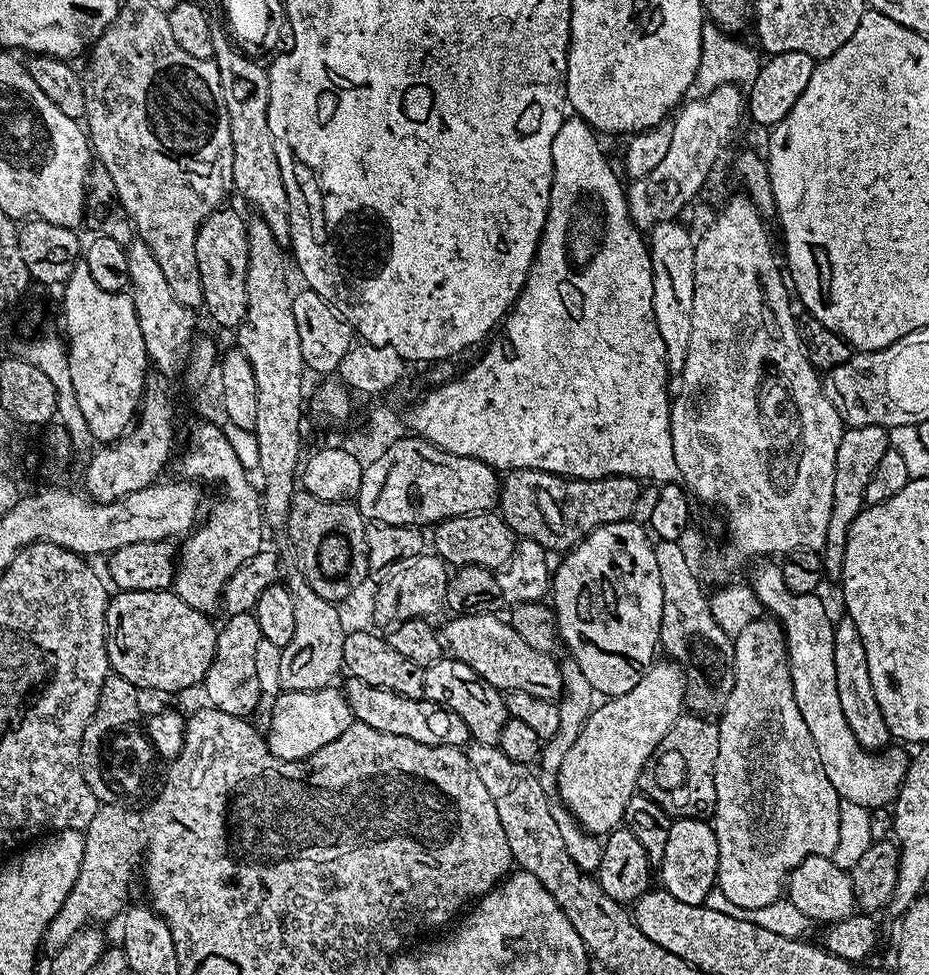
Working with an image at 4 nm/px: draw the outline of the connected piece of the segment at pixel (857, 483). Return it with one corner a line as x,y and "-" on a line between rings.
878,426
845,427
838,442
838,454
834,458
834,502
830,510
830,526
826,526
826,542
822,549
824,570
829,581
839,581
840,572
844,568
850,526
866,507
866,485
870,483
870,478
874,478
878,461
882,454
886,454
888,447
888,429

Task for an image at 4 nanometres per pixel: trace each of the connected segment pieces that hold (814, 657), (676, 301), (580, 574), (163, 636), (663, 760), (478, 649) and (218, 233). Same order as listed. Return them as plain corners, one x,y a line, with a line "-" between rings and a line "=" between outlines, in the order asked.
777,563
764,567
754,581
753,588
761,609
769,612
781,623
787,646
794,700
801,711
810,736
817,747
822,770
841,801
850,801
873,811
889,807
895,800
908,769
909,753
905,747
894,744
873,752
863,748
847,725
846,716
839,704
837,679
834,667
835,621
819,593
796,596
786,586
=
679,221
658,223
648,234
651,254
651,281
653,283
654,322
658,322
658,334
662,334
662,343
666,345
666,362
669,373
678,374
686,366
686,354
690,350
690,329
694,327
694,250
695,237
=
623,520
607,524
601,528
596,528
588,536
585,536
575,548
565,555
564,561
558,570
551,577
550,603
556,610
556,621
563,647
568,647
567,655
577,660
582,668
582,673
586,674
586,679
596,694
604,698
621,696
634,686
647,674
658,656
658,645
660,642
660,623
662,622
662,578
658,574
658,558
653,541
646,531
645,525
637,524
635,520
=
165,590
163,592
126,592
117,591
115,595
108,601
108,609
106,610
106,618
104,619
104,629
108,637
106,638
106,650
108,651
108,667
115,675
126,678
126,682
135,684
141,690
153,688
156,692
184,692
187,688
203,685
206,670
210,670
210,662
214,662
214,654
216,653
216,633
217,625
211,624
209,617
203,612
194,610
190,606
186,606
186,602
182,602
182,598
178,598
175,591
=
682,714
672,723
672,729
662,738
660,745
654,750
654,754
646,762
646,766
640,775
640,782
638,785
639,791
643,795
649,796
654,802
658,802
658,806
662,806
662,810
666,810
669,816
673,818
708,818
716,811
716,791
714,790
714,766
718,758
718,738
720,737
720,725
713,722
711,719
697,716
695,714
=
474,614
451,617
452,621
442,629
443,647
453,660
466,662
481,680
507,694
523,690
534,698
559,701
563,693
560,665
547,652
539,652
528,645
512,628
507,619
499,620
496,614
=
221,206
215,212
211,212
206,218
206,222
202,224
198,230
198,238
196,239
196,257
198,258
198,278
202,282
202,294
204,302
202,305
203,311
208,311
208,316
220,328
229,328
235,330
240,327
240,324
246,318
246,270
248,269
248,220
245,217
240,217
234,209
229,206

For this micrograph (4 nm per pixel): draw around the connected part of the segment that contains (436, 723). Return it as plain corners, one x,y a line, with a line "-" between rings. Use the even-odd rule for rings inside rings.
349,679
348,685
343,685
342,691
353,717
359,723
370,726
382,734
394,734
402,738
414,738
414,742
422,742
430,746
450,746
451,748
464,748
469,743
468,727
454,710
444,708
441,704
427,698
415,700
406,698
397,692
385,688
370,686
370,682

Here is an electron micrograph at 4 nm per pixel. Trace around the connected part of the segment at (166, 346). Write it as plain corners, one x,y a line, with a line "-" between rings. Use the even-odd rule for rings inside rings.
133,239
127,245
128,261
130,262
130,295
134,302
134,310
138,314
138,330
142,330
142,342
146,342
149,361
156,364
162,371
168,372
175,364
187,365
188,357
192,355
192,345
197,339
196,315
191,308
182,306
174,293
170,291
162,266
154,262
154,254
150,246
140,239

